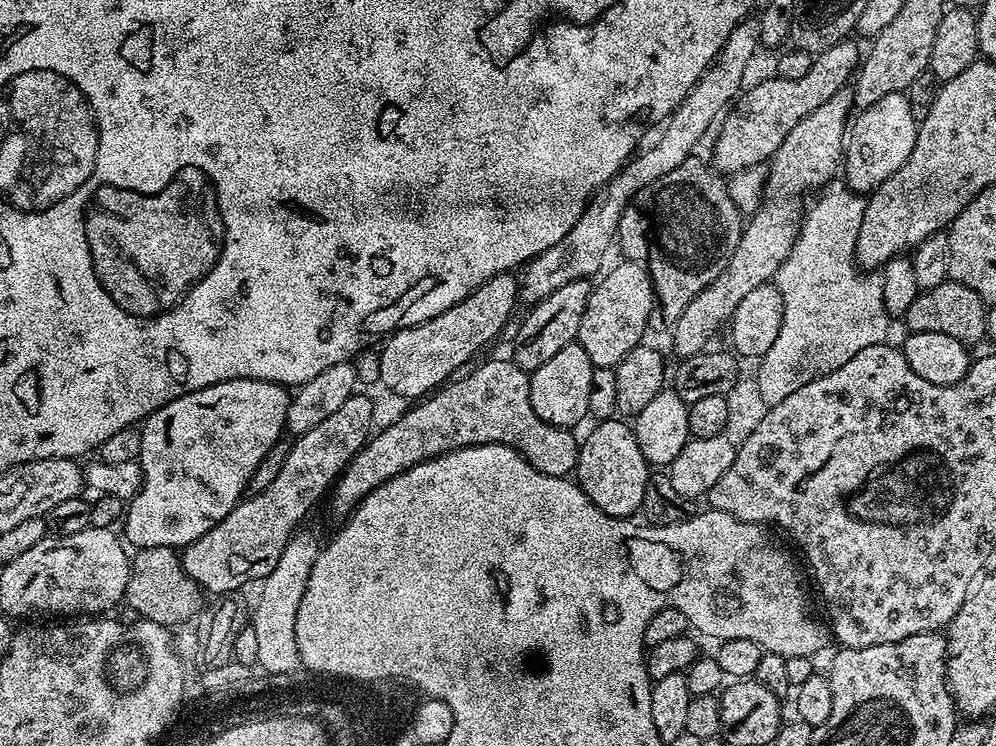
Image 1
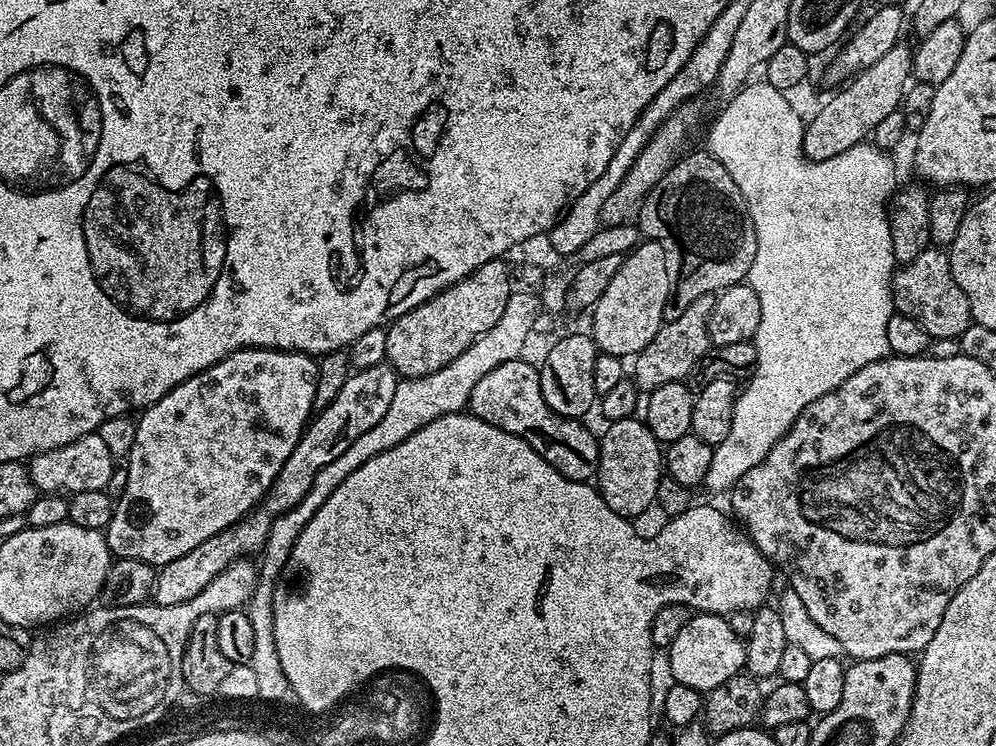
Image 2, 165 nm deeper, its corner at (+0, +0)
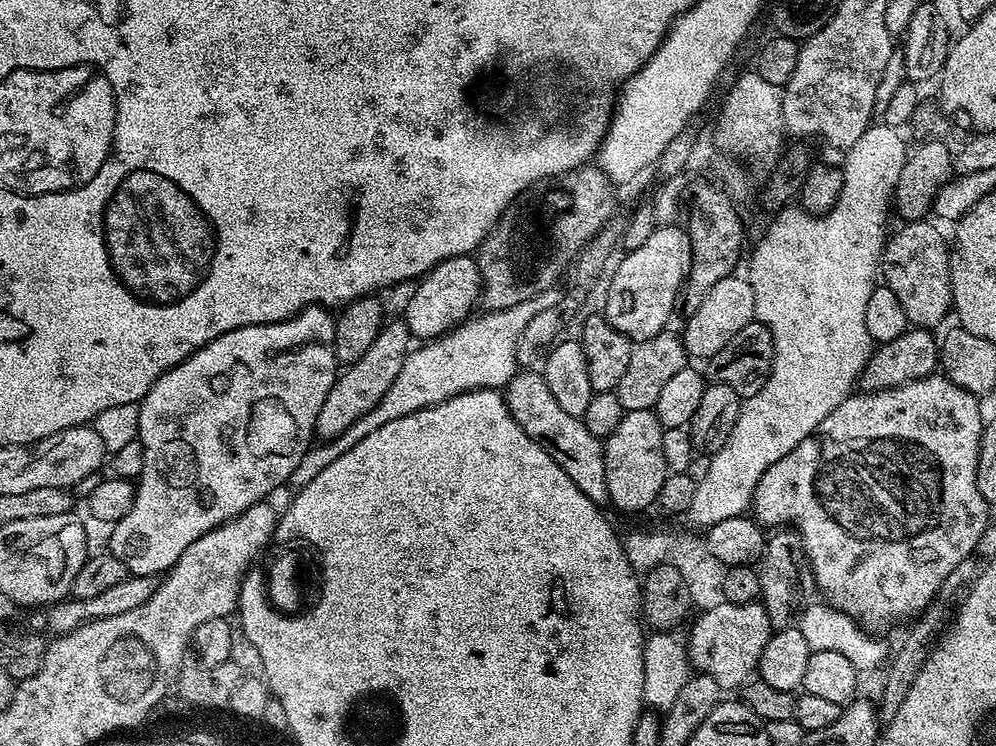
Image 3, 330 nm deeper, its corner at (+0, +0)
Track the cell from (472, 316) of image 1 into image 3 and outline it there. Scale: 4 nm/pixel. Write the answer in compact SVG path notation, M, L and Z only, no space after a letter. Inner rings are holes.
M471 255L452 256L448 260L435 264L431 272L417 283L414 298L406 306L402 317L408 331L417 341L431 342L440 339L454 328L460 327L469 319L472 303L482 296L480 268Z

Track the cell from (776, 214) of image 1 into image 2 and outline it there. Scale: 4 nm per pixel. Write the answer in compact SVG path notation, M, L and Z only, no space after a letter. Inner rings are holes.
M703 296L686 310L682 310L682 318L674 318L660 327L658 334L650 338L650 346L642 349L630 364L630 379L641 393L652 392L658 386L666 386L666 382L683 381L684 375L710 352L708 339L708 319L712 313L712 296Z

